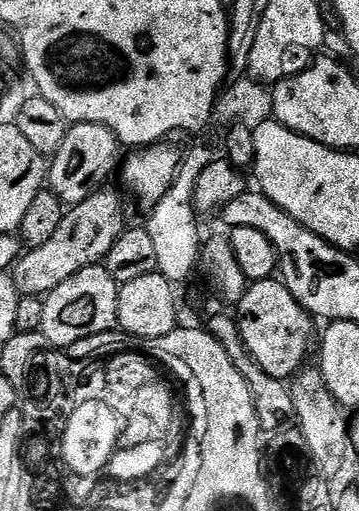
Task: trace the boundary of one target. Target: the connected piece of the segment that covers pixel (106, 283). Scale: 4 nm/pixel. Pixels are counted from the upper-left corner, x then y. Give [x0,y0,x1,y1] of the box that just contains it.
[40,266,118,349]

